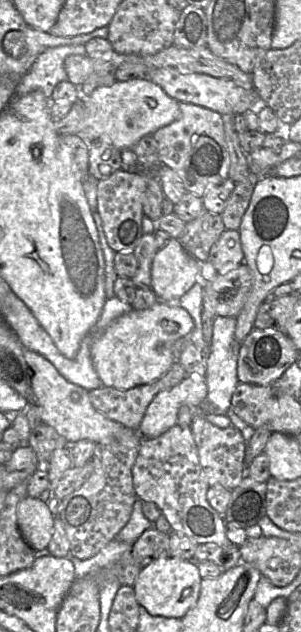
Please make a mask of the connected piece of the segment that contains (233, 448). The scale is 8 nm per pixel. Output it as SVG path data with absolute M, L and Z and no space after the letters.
M202 416L193 417L191 429L200 466L209 487L220 486L229 490L236 488L246 475L246 442L240 430L233 424L227 428L219 428Z

